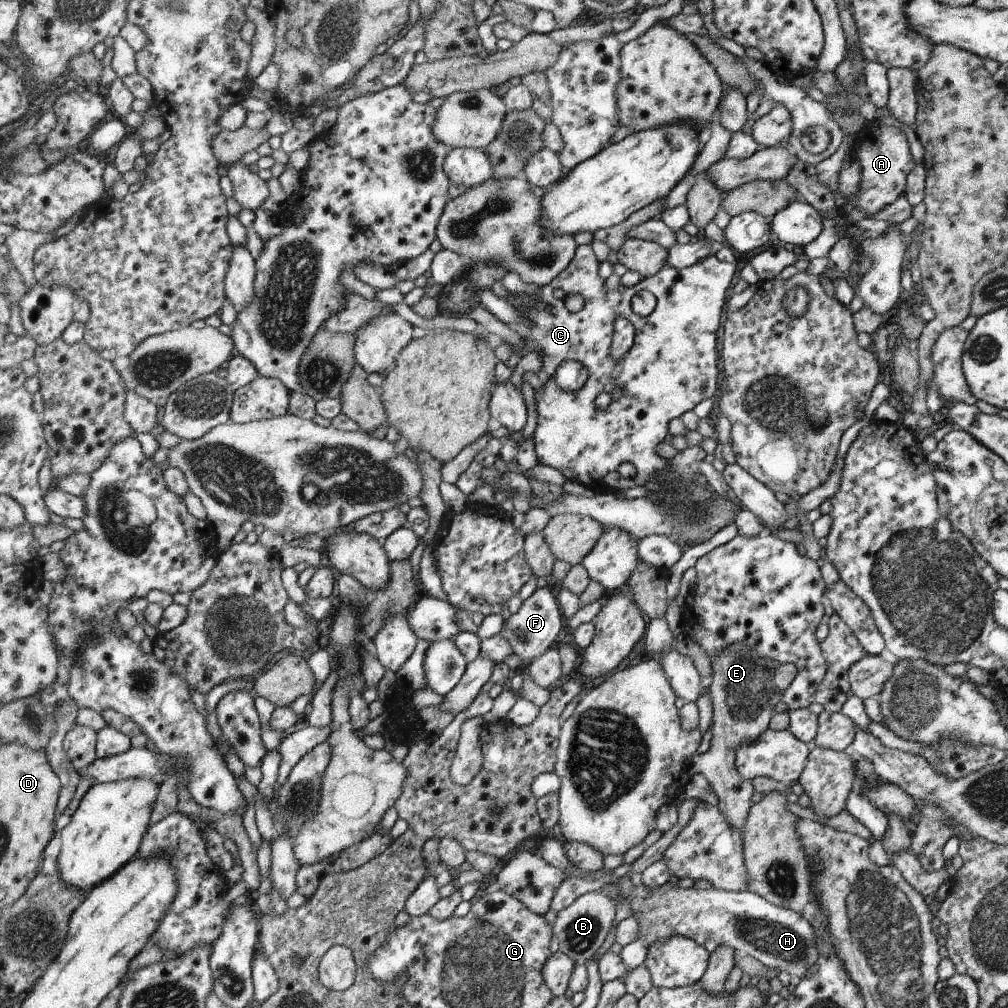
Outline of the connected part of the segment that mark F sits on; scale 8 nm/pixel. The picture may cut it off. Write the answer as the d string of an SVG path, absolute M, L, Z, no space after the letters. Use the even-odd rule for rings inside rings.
M550 588L537 589L530 597L523 601L520 608L503 622L502 633L513 648L514 654L520 656L524 663L544 654L557 639L562 630L562 613L554 594Z

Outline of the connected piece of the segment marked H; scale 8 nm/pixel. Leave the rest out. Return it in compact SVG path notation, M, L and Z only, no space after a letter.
M669 883L650 890L646 886L634 887L631 897L623 897L630 902L633 915L640 912L642 917L638 920L640 934L647 947L652 943L661 943L670 935L682 935L694 939L703 945L706 940L714 940L718 945L731 946L736 953L742 956L753 956L762 962L764 966L785 970L791 978L804 978L813 967L817 966L821 952L815 941L815 930L806 918L806 913L794 912L794 909L779 907L772 904L759 894L748 890L727 891L711 887L707 890L690 887L683 889L678 887L673 890Z

